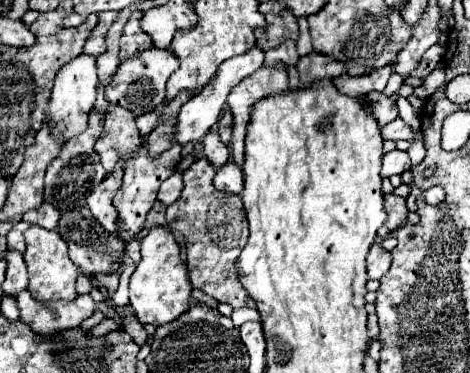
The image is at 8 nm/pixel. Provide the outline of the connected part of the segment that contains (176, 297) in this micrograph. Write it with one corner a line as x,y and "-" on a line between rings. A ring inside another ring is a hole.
153,227
153,231
149,231
149,235
141,241
141,255
143,259
137,265
129,283
129,305
143,325
159,327
171,323
189,309
191,297
185,263
181,261
181,251
173,239
173,233
165,231
165,227

